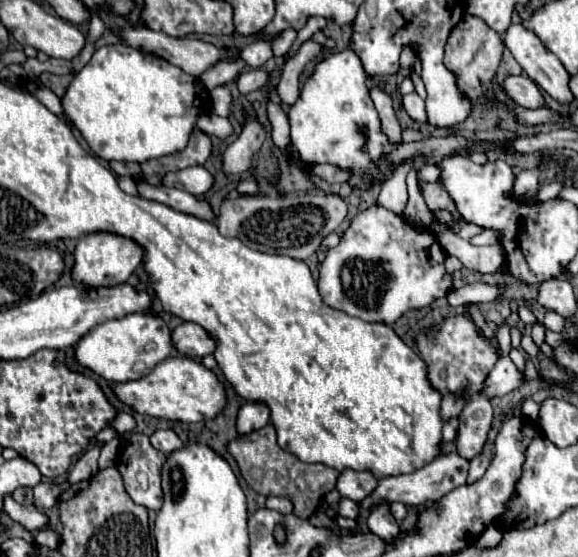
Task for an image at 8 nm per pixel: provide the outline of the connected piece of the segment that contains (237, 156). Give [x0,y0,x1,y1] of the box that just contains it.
[224,114,266,174]

